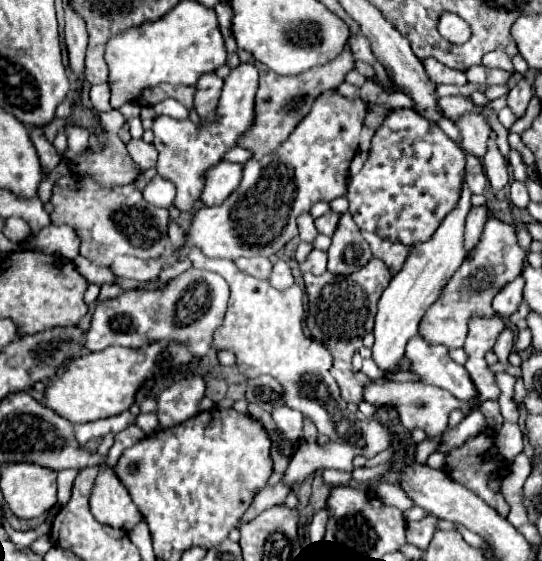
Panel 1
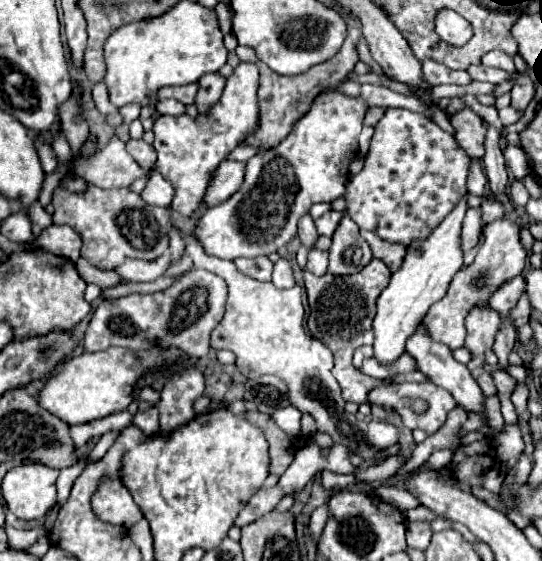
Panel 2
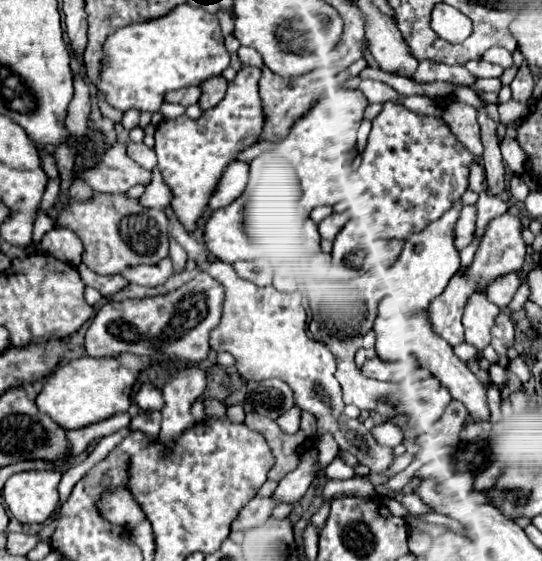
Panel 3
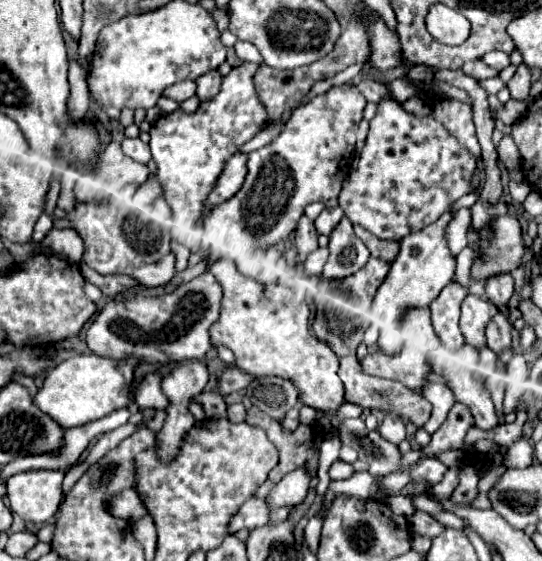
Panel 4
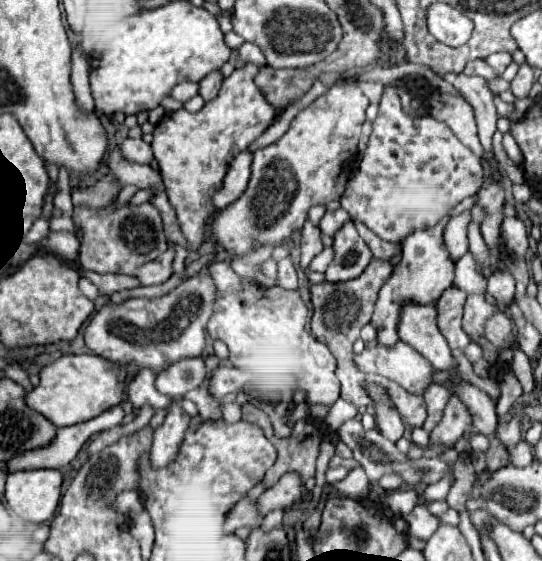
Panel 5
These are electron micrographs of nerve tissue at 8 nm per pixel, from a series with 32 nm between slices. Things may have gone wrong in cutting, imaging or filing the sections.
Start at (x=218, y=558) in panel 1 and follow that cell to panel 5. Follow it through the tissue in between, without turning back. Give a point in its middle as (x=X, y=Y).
(x=228, y=558)

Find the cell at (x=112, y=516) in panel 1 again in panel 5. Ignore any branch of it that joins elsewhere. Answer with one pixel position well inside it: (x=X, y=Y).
(x=129, y=504)

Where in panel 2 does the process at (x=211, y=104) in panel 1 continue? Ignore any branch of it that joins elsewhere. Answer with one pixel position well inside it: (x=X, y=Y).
(x=210, y=87)

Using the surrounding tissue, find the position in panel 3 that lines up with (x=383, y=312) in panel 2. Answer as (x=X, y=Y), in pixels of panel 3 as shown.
(x=386, y=315)

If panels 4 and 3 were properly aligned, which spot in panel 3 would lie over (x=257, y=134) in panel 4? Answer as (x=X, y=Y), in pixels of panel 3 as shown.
(x=261, y=138)

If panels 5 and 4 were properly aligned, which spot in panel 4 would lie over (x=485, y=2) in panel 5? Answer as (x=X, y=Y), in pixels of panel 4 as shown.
(x=482, y=1)

